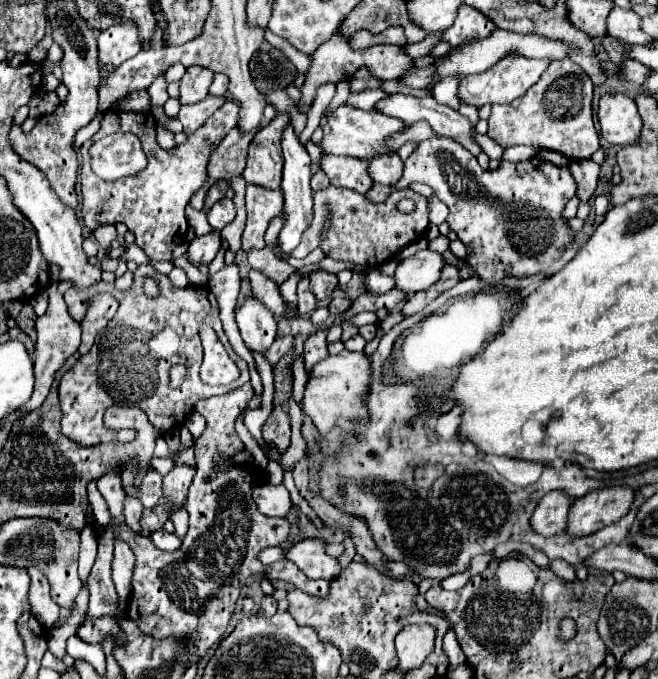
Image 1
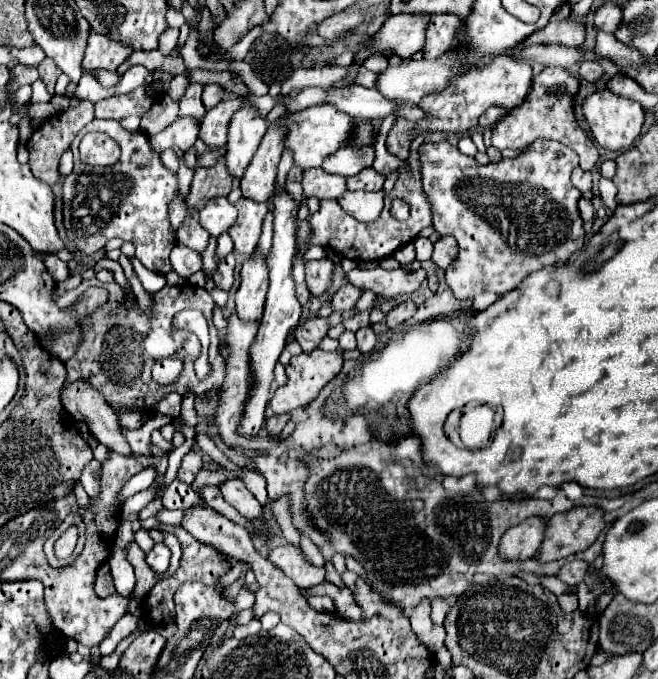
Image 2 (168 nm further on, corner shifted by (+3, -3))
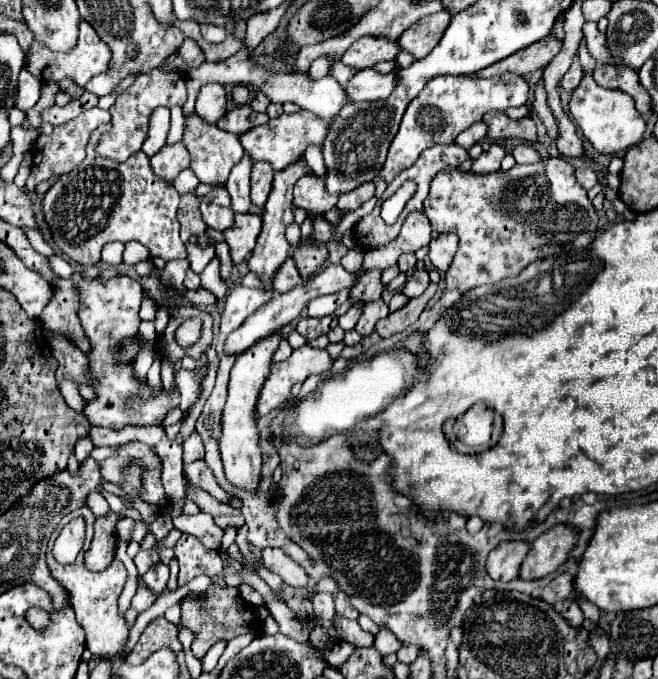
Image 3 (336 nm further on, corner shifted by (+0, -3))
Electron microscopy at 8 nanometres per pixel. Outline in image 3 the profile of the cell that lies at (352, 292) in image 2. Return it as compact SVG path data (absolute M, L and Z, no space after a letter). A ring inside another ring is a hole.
M374 268L370 272L366 272L360 282L352 288L352 300L356 302L372 302L372 300L378 300L382 290L384 290L384 284L382 284L382 270Z

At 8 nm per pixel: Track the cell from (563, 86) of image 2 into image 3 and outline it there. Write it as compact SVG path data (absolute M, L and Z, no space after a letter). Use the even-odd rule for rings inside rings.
M492 144L486 154L480 154L480 158L476 158L472 162L470 172L472 174L490 174L490 172L500 170L500 160L504 158L504 154L506 154L506 150L502 146Z

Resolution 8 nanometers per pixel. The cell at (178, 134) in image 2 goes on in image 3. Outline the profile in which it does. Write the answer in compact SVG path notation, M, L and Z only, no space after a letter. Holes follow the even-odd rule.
M182 142L174 146L164 146L156 156L150 158L152 172L166 184L172 184L176 176L188 168L188 164L190 164L190 156Z

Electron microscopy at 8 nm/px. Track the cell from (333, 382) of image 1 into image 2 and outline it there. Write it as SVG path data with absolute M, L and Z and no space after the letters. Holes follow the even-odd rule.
M315 350L311 354L299 354L295 358L291 358L291 364L285 368L289 382L285 386L277 388L277 392L273 394L273 400L269 402L271 410L275 414L287 414L291 410L305 408L319 396L321 388L325 388L327 382L335 380L341 374L341 368L343 368L343 350L337 350L337 352Z

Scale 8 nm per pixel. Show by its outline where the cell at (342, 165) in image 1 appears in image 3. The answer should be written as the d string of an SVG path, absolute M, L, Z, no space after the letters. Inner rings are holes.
M302 176L294 186L294 206L312 214L324 214L334 208L338 196L324 192L324 178Z

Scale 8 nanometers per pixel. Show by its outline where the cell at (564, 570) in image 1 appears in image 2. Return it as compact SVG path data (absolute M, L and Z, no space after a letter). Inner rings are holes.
M565 592L563 596L559 596L559 606L563 608L563 612L573 612L573 610L577 610L577 606L579 606L577 594Z

